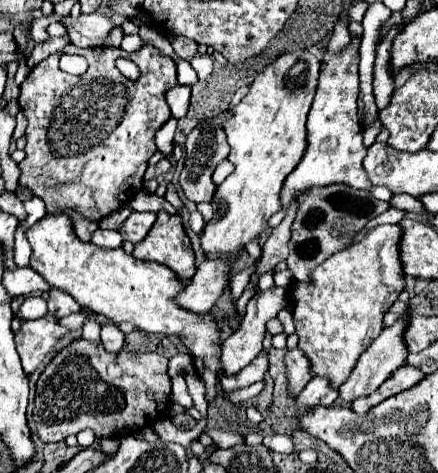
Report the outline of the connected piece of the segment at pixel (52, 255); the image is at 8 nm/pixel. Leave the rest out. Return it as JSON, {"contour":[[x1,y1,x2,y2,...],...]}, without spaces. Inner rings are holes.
{"contour":[[65,214,45,216,35,226,27,230,27,240,31,242,33,256,31,268,37,270,51,286,71,294,81,306,103,314,115,324,133,322,141,332,147,334,173,334,189,348,195,356,197,376,205,384,205,400,213,402,217,396,217,378,223,372,221,364,221,330,217,318,211,314,195,314,181,308,175,296,185,288,185,284,175,276,175,272,157,262,133,260,123,248,101,250,95,244,85,244,73,232,73,224]]}

